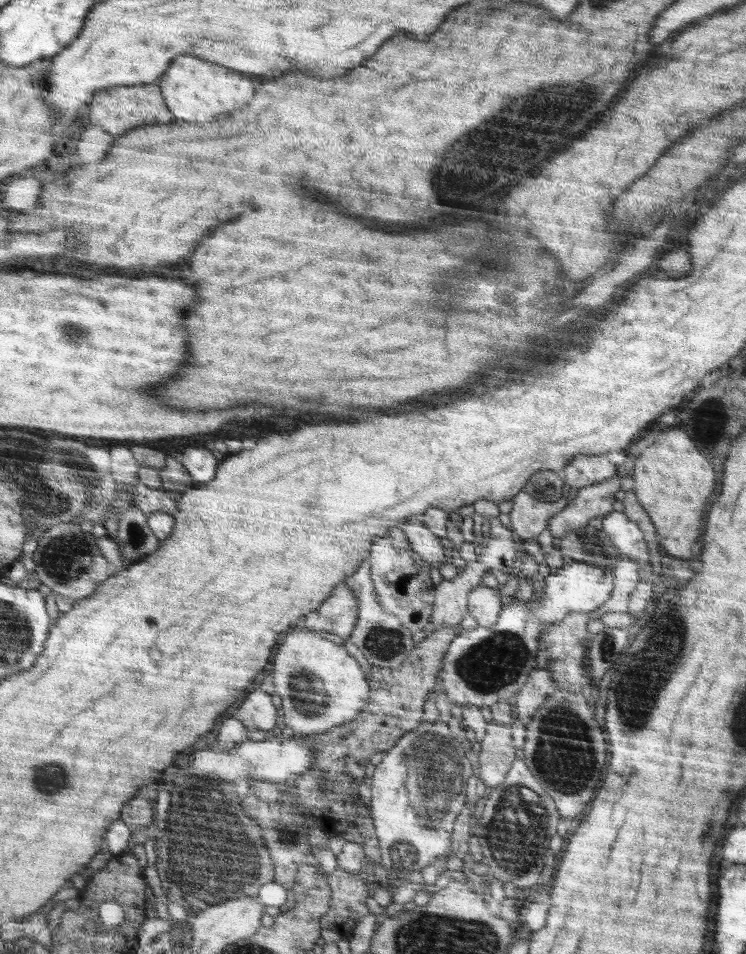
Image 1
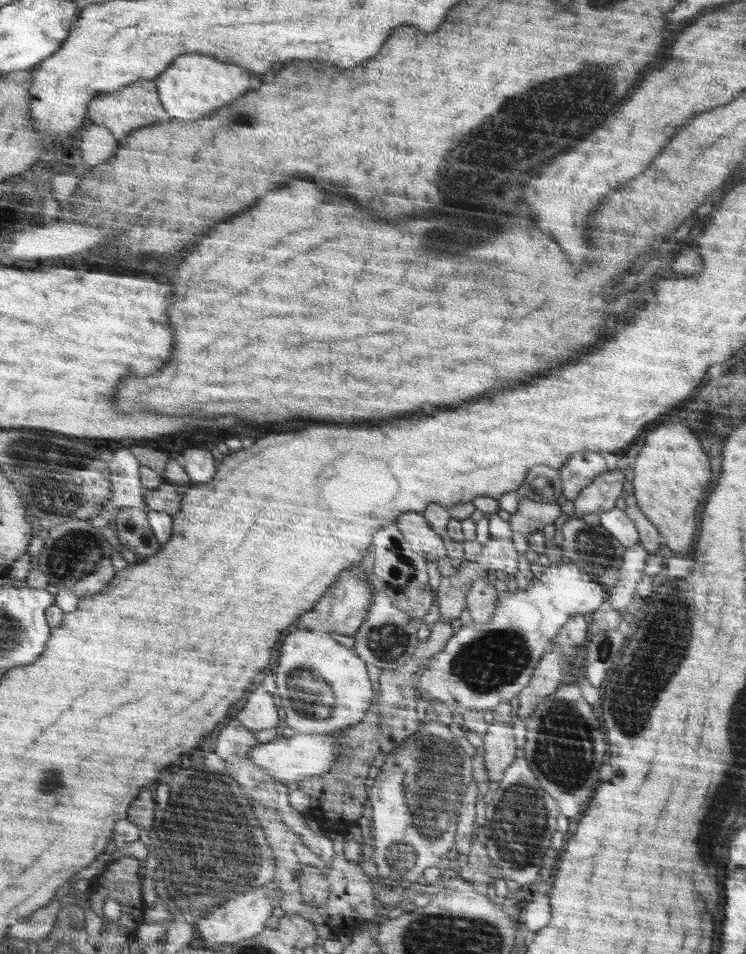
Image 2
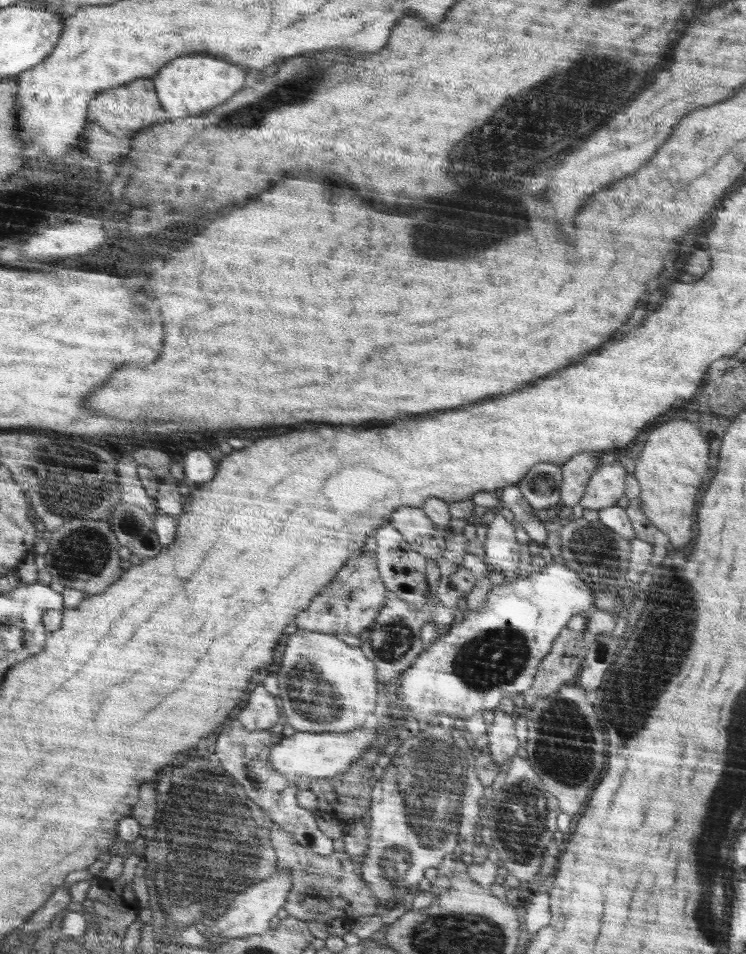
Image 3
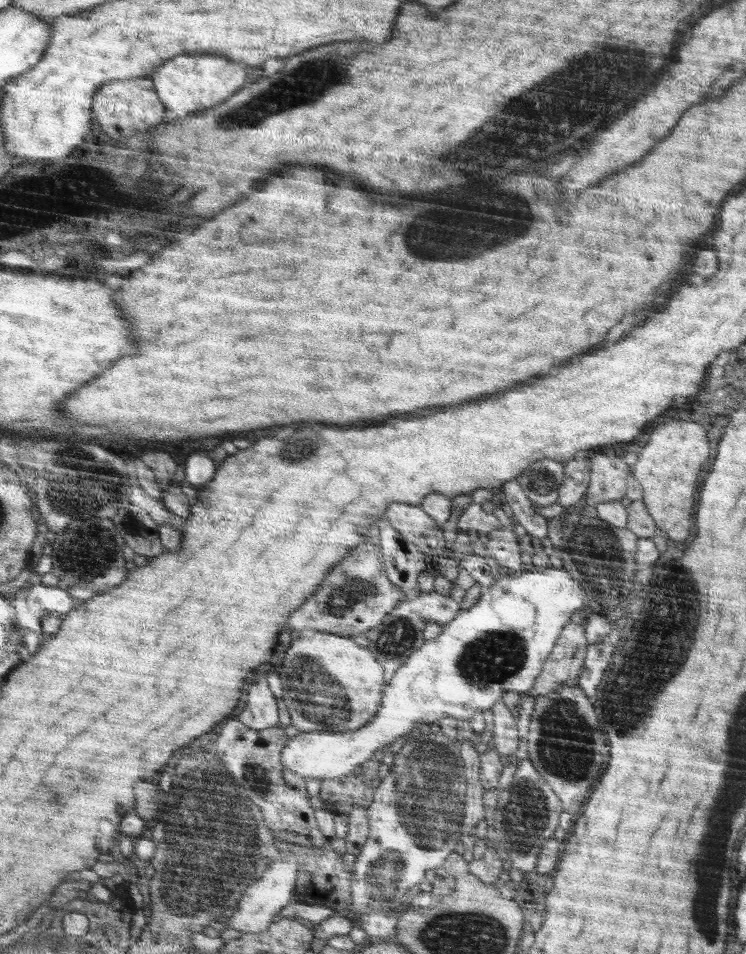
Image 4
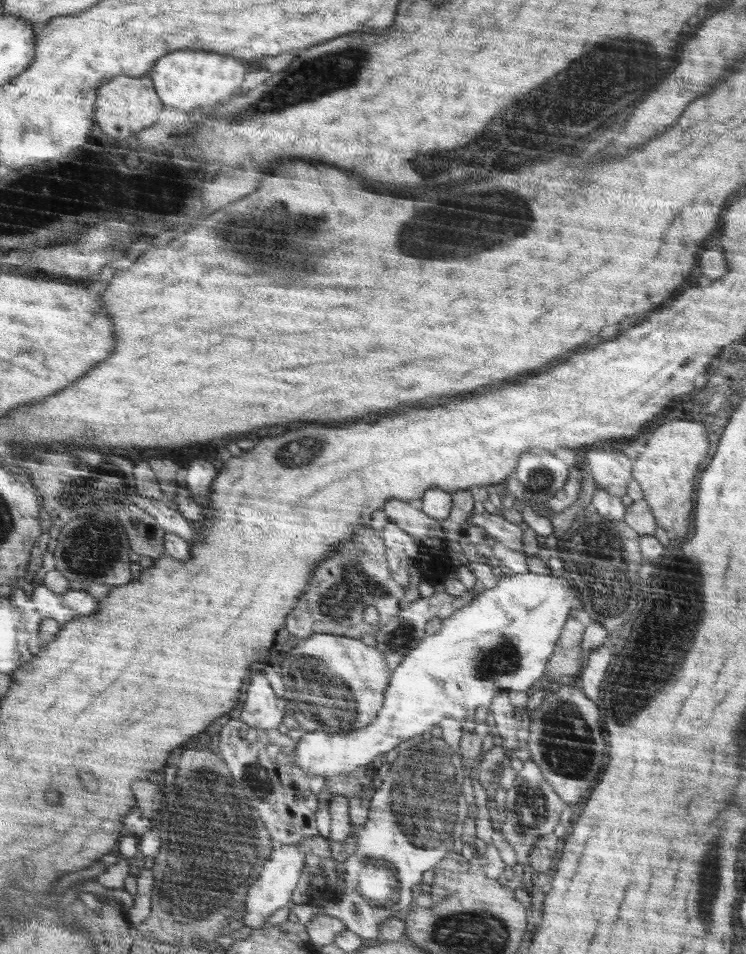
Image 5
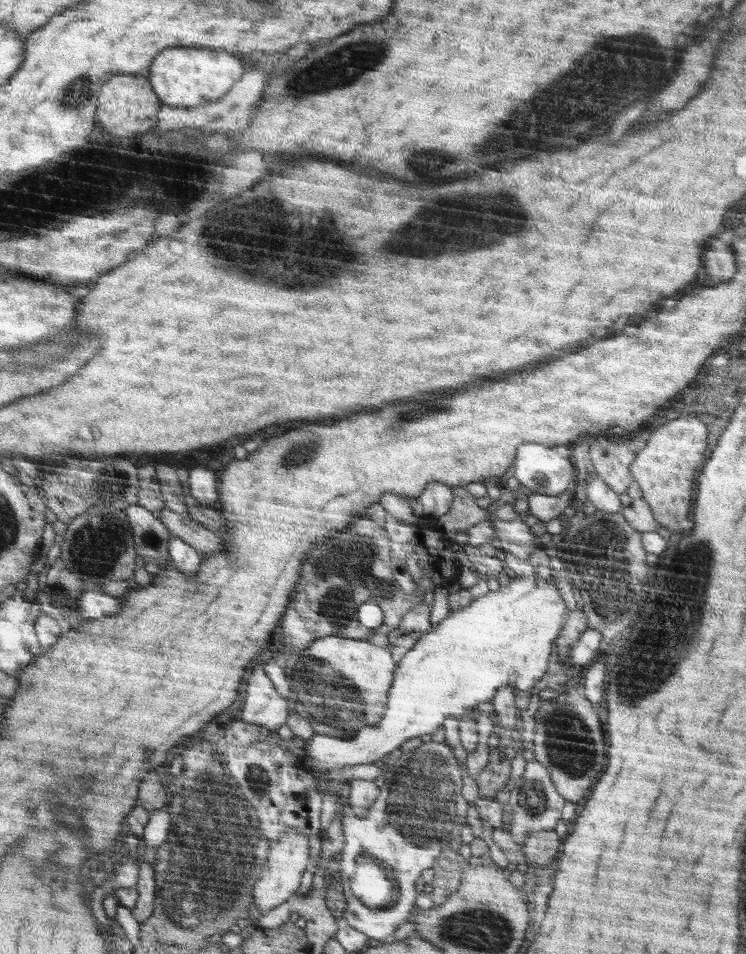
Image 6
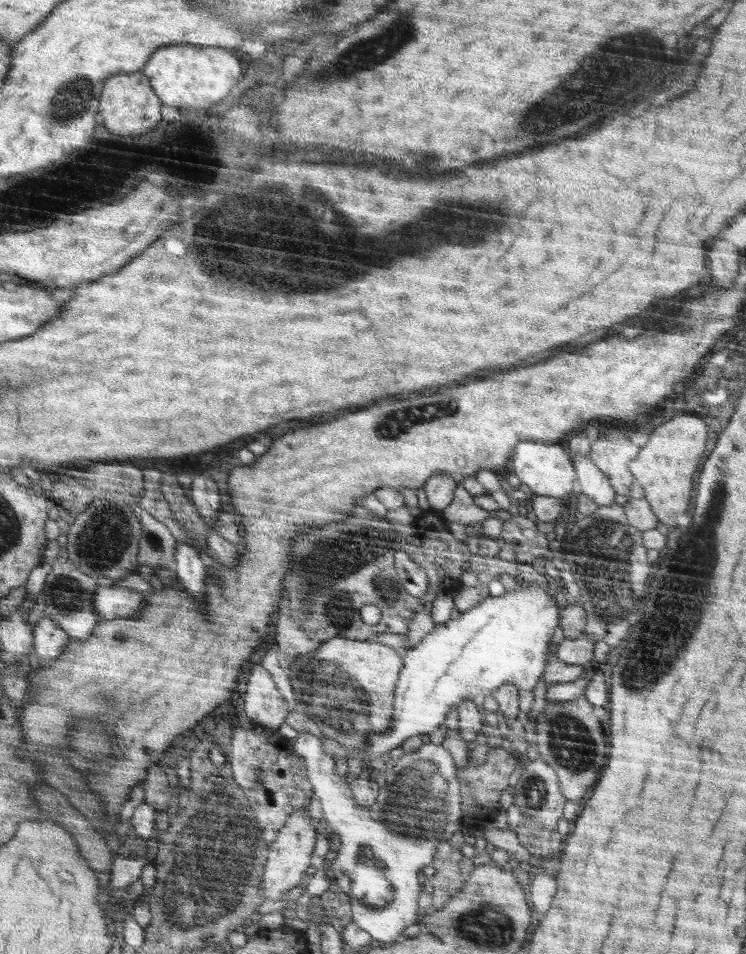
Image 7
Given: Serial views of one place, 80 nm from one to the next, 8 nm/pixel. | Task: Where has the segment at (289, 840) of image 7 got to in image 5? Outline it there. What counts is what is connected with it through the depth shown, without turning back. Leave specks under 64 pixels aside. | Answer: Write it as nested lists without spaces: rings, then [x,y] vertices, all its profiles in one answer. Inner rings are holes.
[[[279,844],[279,848],[276,848],[275,853],[272,854],[271,861],[264,867],[264,879],[254,882],[246,896],[246,912],[241,917],[245,926],[252,930],[260,929],[272,913],[285,905],[291,905],[292,892],[298,884],[300,873],[303,872],[305,858],[306,854],[302,847]]]

